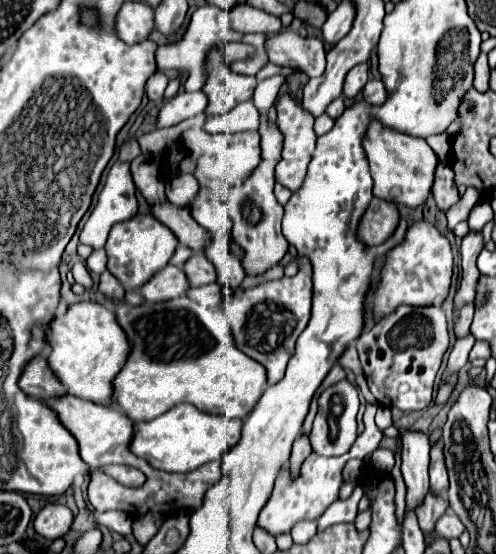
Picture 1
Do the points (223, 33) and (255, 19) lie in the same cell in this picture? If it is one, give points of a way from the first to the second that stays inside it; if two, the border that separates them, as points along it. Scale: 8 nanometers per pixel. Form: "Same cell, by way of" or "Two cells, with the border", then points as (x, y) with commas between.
Two cells, with the border (229, 13), (229, 23), (231, 24), (231, 27), (233, 27), (234, 30), (237, 30), (241, 33), (262, 33), (266, 36)

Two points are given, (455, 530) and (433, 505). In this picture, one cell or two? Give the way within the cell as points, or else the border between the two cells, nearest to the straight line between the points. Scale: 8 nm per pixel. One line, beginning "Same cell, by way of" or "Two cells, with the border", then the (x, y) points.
Two cells, with the border (432, 537), (433, 533), (435, 532), (435, 525), (437, 524), (437, 521), (445, 513), (447, 513), (447, 511), (450, 510)

